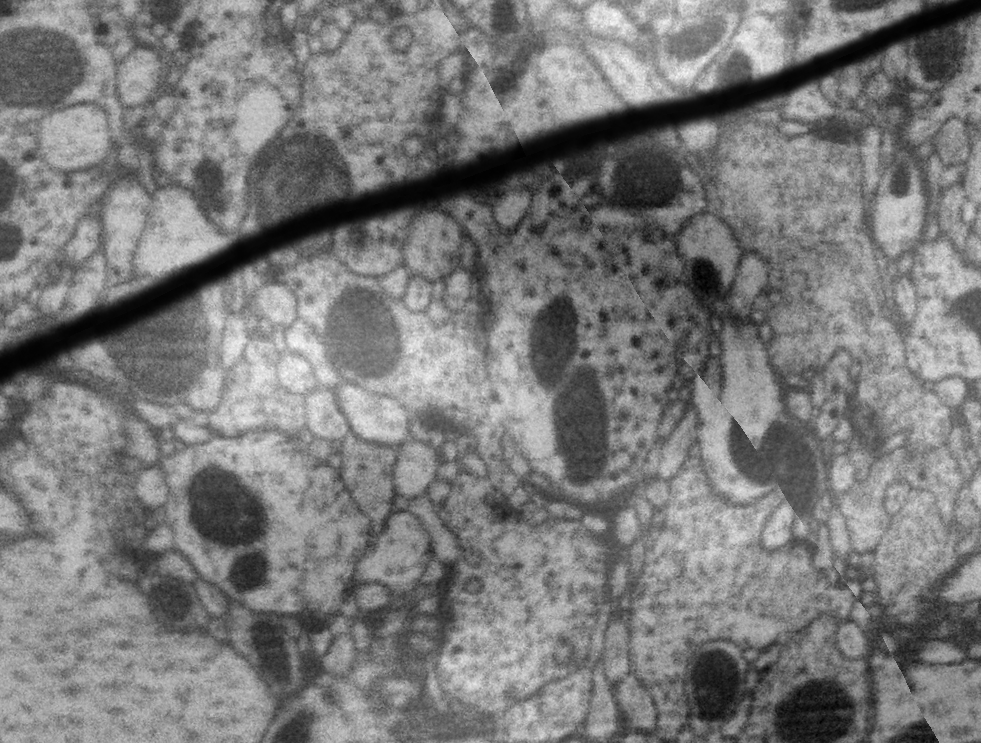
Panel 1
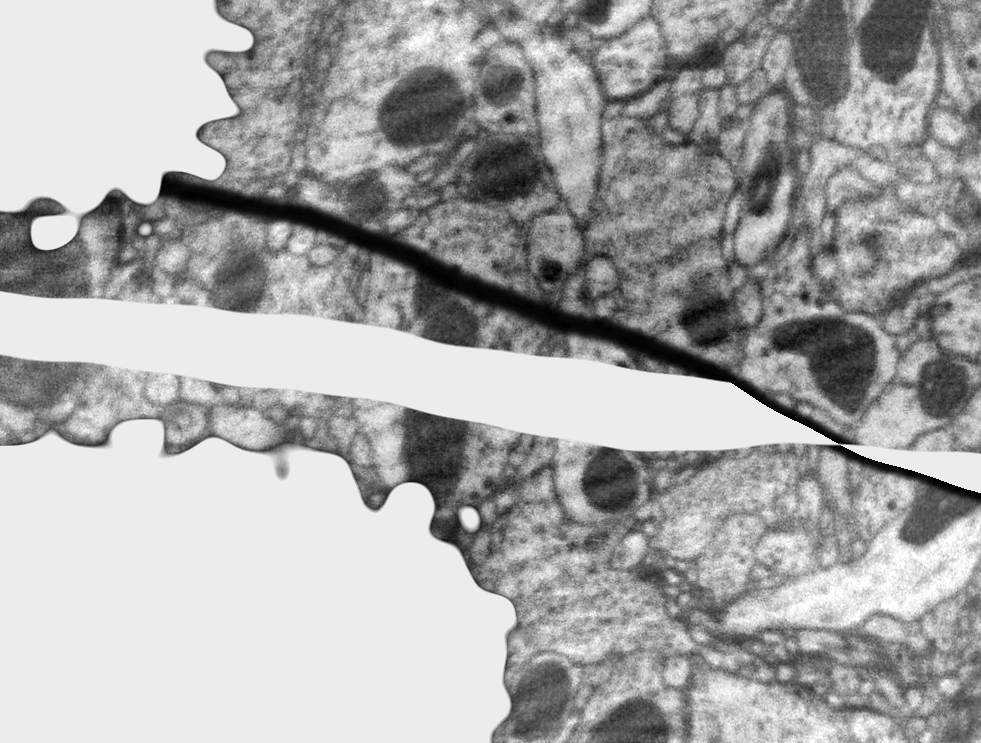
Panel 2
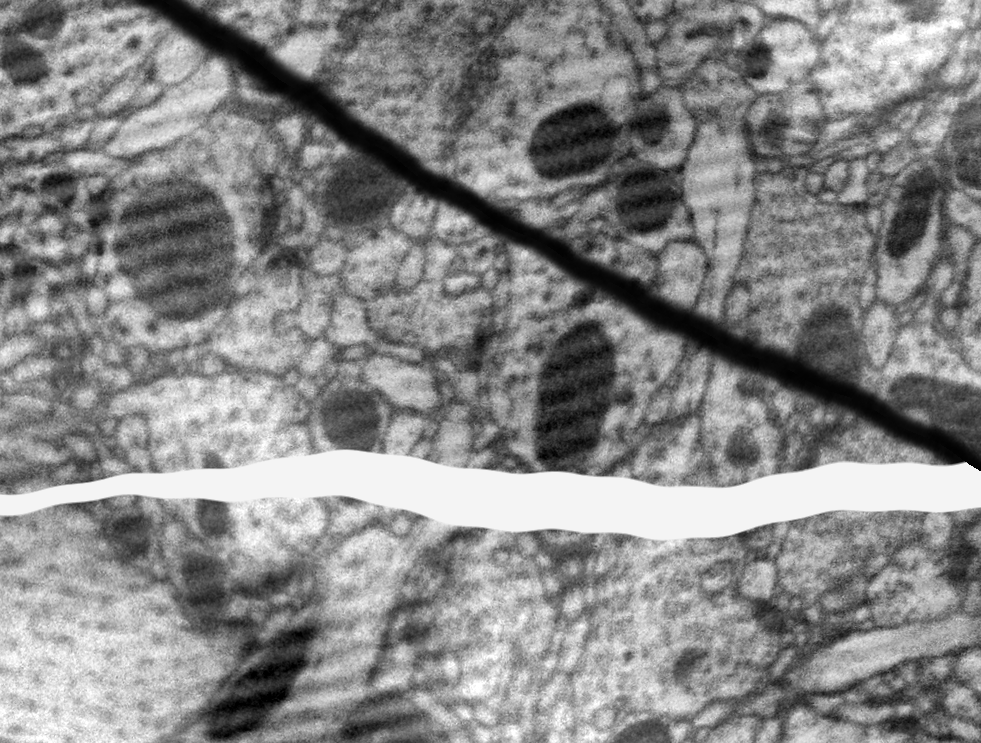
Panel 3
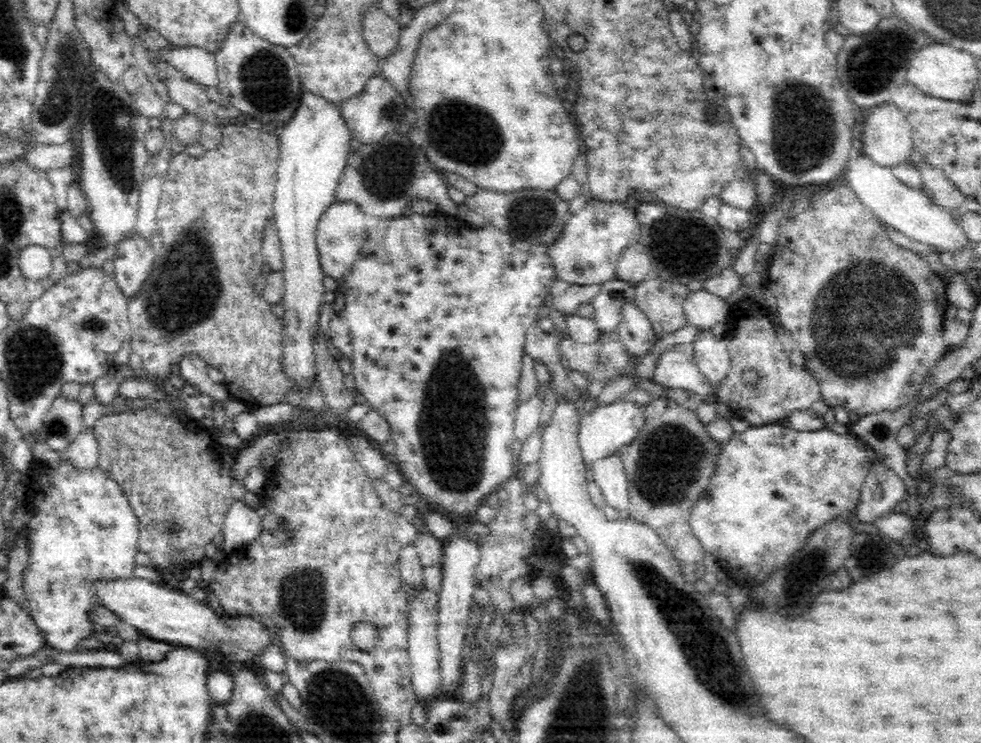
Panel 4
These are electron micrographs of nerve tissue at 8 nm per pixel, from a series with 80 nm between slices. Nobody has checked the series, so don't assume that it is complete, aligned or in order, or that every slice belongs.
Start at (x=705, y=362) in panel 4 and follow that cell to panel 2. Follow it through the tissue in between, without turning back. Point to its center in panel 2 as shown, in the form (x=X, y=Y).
(x=161, y=387)

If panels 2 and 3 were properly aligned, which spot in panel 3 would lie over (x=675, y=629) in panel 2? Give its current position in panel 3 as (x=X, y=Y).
(x=779, y=683)

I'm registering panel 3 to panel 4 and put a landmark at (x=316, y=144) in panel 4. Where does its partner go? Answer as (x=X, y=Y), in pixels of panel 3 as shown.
(x=717, y=178)

